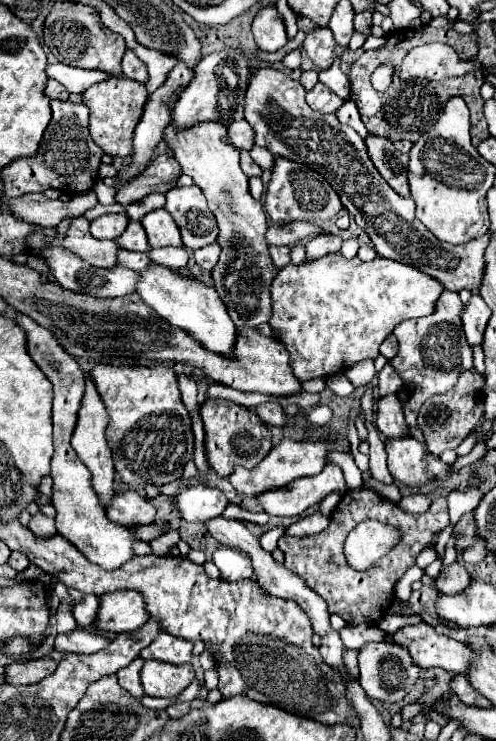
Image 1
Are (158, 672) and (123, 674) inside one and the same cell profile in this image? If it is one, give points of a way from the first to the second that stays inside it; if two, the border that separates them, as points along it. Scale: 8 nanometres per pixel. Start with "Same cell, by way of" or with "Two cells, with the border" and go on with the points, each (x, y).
Two cells, with the border (145, 661), (144, 666), (140, 671), (142, 689), (144, 690), (145, 694)

